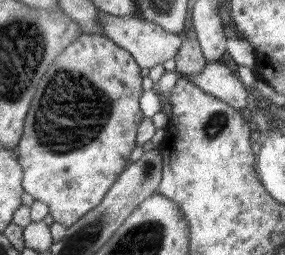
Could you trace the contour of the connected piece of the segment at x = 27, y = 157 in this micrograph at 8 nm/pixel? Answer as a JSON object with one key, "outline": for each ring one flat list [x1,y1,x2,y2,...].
{"outline":[[84,33,54,58,42,81,36,85,17,145,18,163,24,173,22,187,35,200,46,203,54,221,64,227,70,227,102,202,110,186,126,167,143,118,139,106,143,92,141,73,141,67,128,50,102,34]]}

